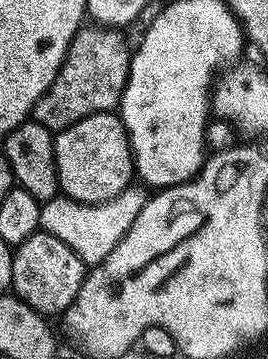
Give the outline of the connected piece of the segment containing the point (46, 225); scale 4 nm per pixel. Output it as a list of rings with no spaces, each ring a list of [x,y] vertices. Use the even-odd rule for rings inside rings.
[[[132,184],[124,188],[117,196],[104,202],[78,202],[66,196],[50,198],[40,205],[38,229],[49,236],[57,236],[61,244],[73,248],[83,261],[84,267],[98,266],[117,248],[117,244],[133,228],[133,220],[137,220],[137,212],[145,208],[149,197],[148,191],[142,185]]]

